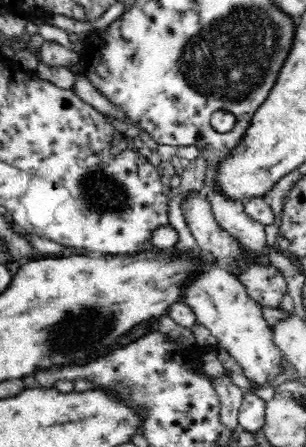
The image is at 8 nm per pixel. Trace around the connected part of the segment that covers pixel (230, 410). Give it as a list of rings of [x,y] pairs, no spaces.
[[[222,377],[216,381],[213,379],[214,387],[217,388],[220,402],[221,421],[228,428],[236,428],[239,423],[239,411],[246,394],[245,391],[234,385],[228,377]]]

